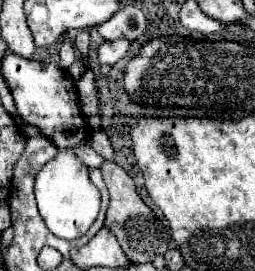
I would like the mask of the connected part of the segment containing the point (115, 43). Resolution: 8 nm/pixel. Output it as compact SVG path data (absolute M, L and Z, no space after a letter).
M120 38L120 40L112 40L112 42L102 42L98 48L98 62L100 64L108 64L114 66L118 60L122 60L126 56L130 48L130 40Z

